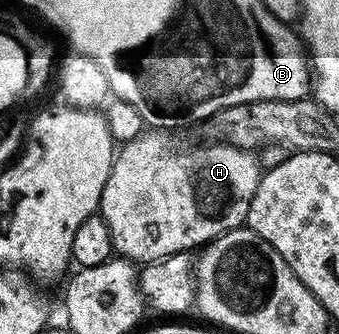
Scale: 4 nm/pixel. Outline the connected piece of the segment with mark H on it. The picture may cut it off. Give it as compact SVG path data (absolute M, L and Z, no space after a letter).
M152 128L123 143L113 157L106 188L102 188L98 213L110 228L113 251L136 264L157 262L173 253L172 234L168 230L196 230L200 248L226 232L237 230L247 223L250 200L258 192L262 166L253 151L240 150L227 142L205 140L200 142L201 146L183 150L178 143L172 143L172 136Z

